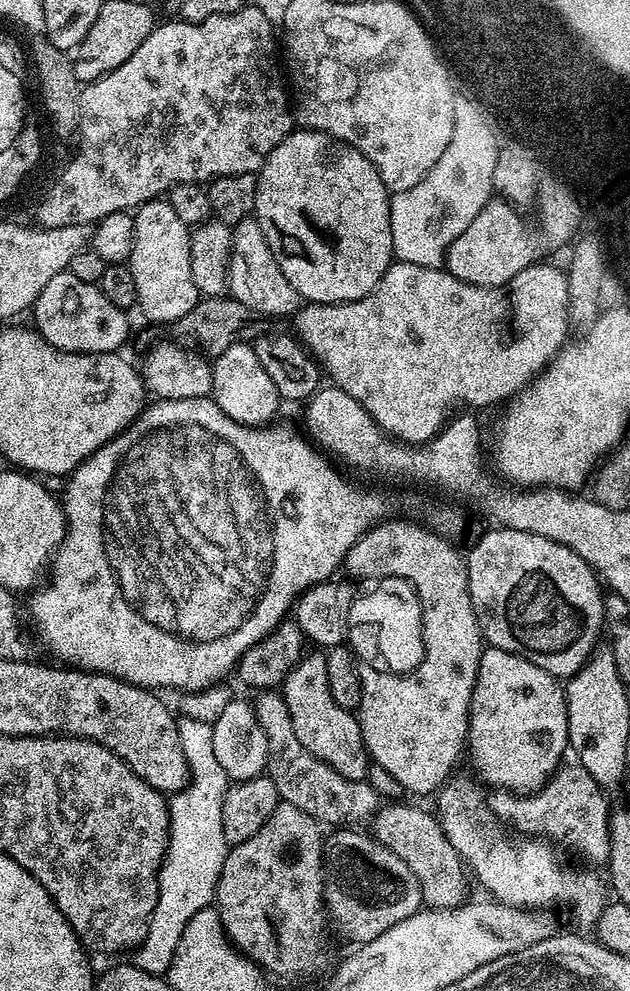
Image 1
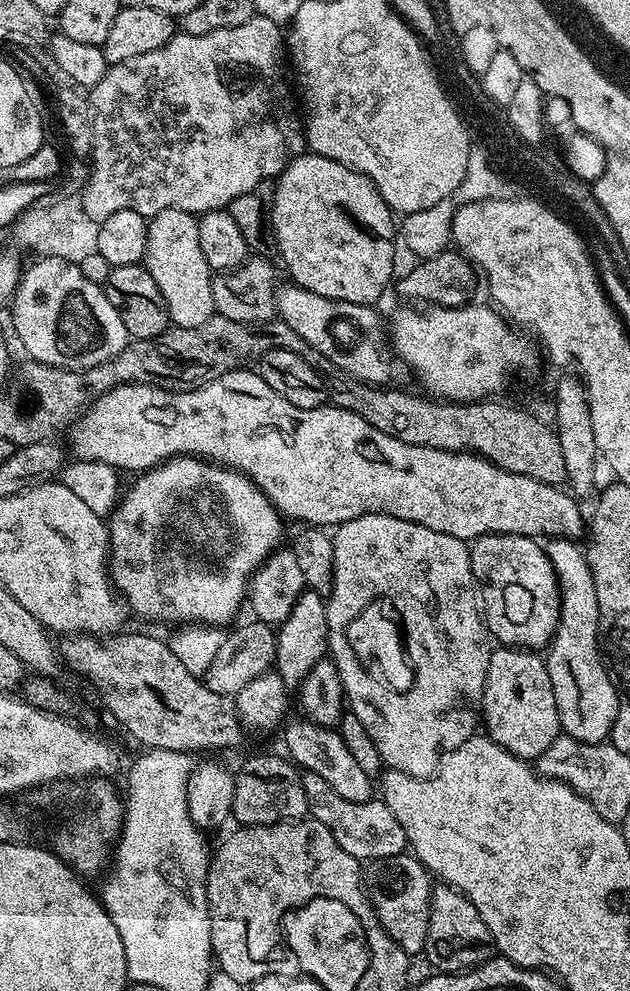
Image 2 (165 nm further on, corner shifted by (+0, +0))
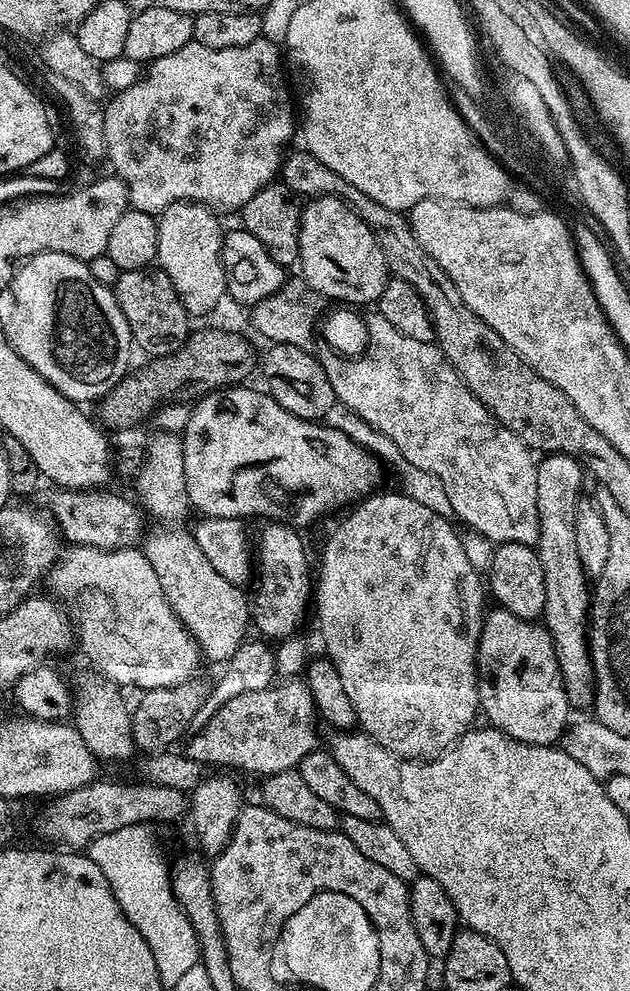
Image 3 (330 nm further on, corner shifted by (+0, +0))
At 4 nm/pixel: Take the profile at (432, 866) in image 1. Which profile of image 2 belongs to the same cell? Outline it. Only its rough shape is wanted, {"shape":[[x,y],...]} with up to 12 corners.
{"shape":[[443,882],[428,903],[426,957],[440,974],[493,959],[474,902]]}

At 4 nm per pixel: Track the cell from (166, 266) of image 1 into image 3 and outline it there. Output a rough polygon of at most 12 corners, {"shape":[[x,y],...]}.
{"shape":[[189,200],[158,216],[155,263],[192,318],[228,291],[217,213]]}

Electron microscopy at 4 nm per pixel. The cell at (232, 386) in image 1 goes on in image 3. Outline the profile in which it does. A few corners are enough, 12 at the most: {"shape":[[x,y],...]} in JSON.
{"shape":[[220,388],[182,433],[201,517],[304,530],[381,461],[267,391]]}

